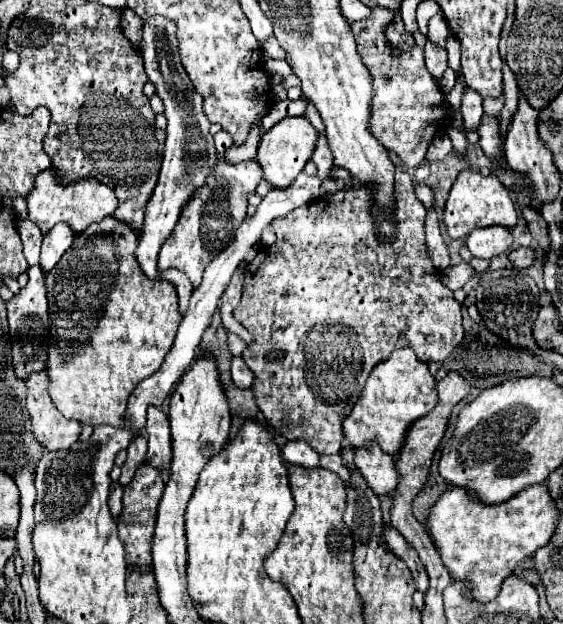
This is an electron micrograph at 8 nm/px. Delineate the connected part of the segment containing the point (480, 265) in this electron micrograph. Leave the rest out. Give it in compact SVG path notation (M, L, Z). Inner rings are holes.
M466 246L462 248L462 258L476 270L476 272L485 272L489 266L490 266L490 261L484 260L484 259L478 259L474 258L474 256L470 256L470 252L466 250Z

